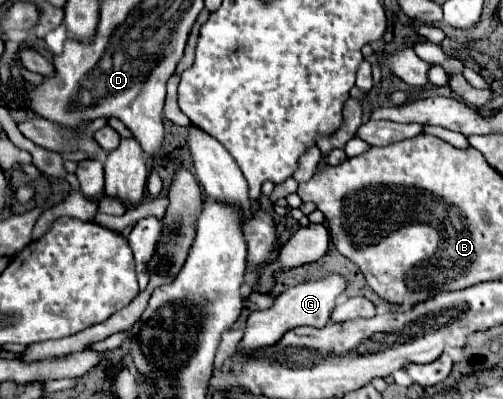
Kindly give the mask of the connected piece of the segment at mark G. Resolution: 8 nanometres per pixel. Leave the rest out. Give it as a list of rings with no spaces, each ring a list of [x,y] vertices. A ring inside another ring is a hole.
[[[325,275],[325,277],[315,277],[307,279],[299,285],[287,287],[283,293],[275,295],[275,301],[269,309],[265,311],[253,311],[247,319],[245,325],[245,337],[239,343],[245,351],[261,349],[275,345],[279,337],[283,337],[285,331],[299,327],[299,325],[311,325],[311,327],[325,327],[331,321],[331,313],[335,309],[337,297],[347,289],[347,279],[343,275]]]

